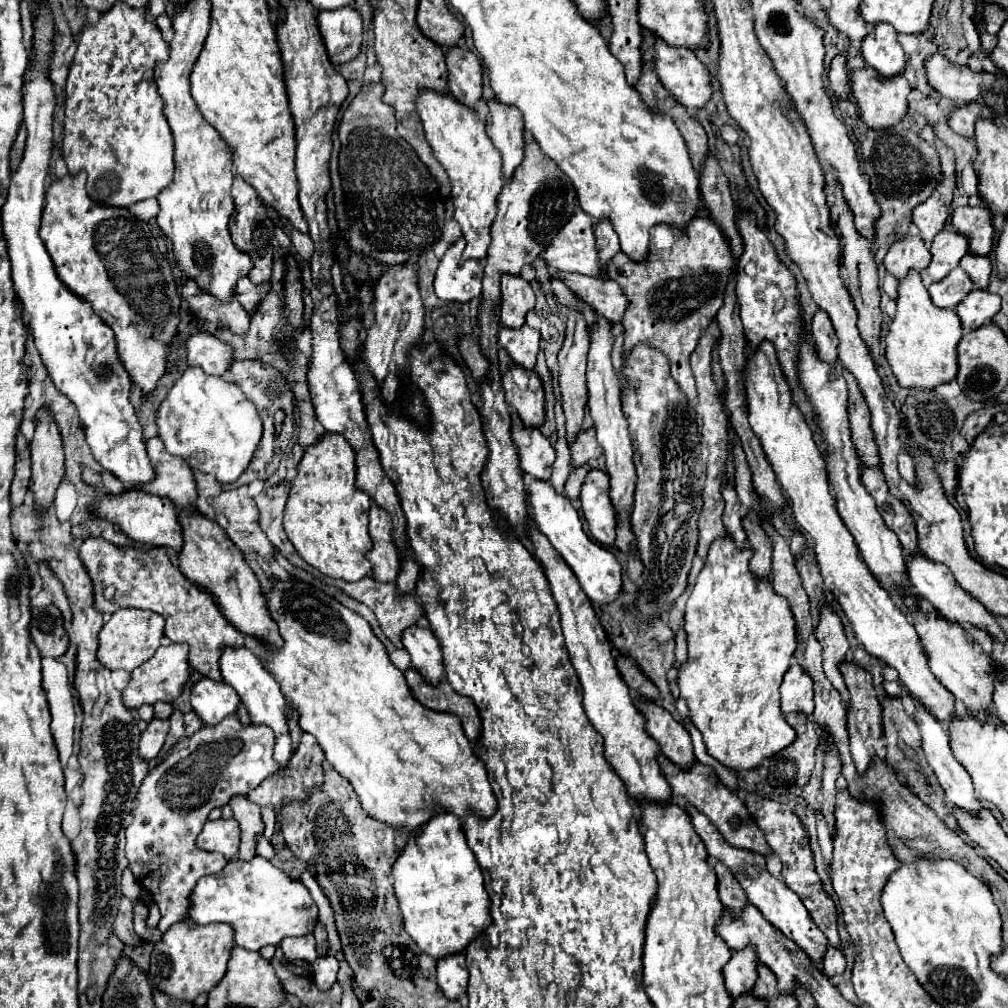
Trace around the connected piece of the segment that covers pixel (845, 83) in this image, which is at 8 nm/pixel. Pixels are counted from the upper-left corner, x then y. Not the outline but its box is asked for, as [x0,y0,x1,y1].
[829,51,851,99]

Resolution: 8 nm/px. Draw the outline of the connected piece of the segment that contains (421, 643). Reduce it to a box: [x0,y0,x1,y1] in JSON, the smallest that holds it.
[403,625,445,685]

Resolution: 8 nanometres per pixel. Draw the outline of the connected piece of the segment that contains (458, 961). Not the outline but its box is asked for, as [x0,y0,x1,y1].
[393,811,491,999]

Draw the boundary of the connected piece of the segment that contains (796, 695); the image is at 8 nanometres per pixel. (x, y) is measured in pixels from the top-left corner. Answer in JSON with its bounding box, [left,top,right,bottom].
[781,665,813,713]

